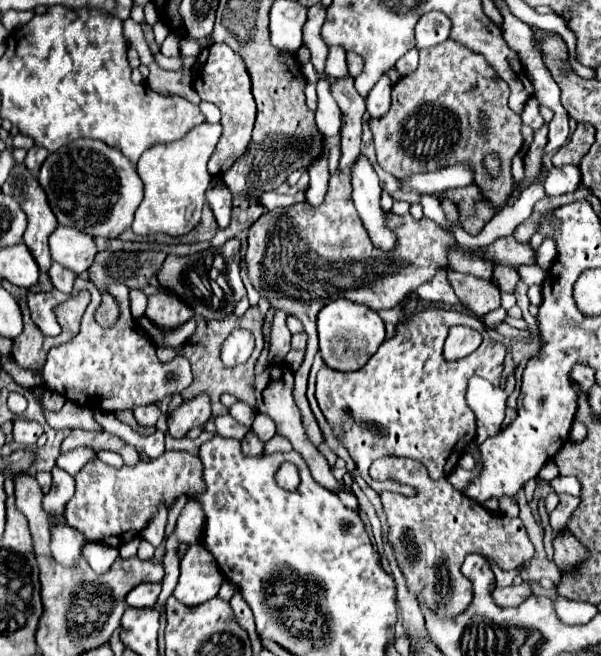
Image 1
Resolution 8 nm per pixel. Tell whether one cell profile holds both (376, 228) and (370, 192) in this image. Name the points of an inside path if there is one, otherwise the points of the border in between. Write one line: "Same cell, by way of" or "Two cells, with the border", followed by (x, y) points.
Same cell, by way of (374, 216)

